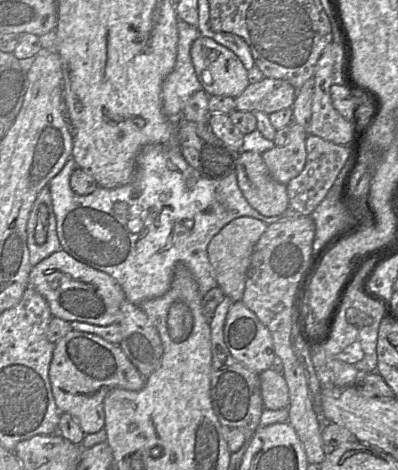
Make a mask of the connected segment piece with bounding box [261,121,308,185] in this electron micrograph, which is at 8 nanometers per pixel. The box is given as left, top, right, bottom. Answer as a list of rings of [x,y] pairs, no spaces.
[[[291,122],[290,134],[284,146],[274,146],[261,154],[271,177],[281,184],[287,184],[303,169],[306,162],[307,132],[299,124]]]

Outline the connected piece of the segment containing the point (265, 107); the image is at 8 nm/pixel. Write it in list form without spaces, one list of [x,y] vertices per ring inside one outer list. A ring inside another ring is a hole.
[[[264,77],[257,83],[250,83],[235,98],[235,109],[239,111],[260,111],[269,115],[273,112],[291,108],[297,90],[282,79]]]

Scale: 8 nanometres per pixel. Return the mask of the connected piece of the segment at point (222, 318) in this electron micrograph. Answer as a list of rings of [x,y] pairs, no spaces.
[[[225,296],[210,321],[212,353],[210,396],[213,410],[220,422],[223,436],[231,453],[239,451],[246,442],[250,441],[259,427],[264,410],[259,374],[236,361],[224,341],[226,317],[233,303],[229,297]]]

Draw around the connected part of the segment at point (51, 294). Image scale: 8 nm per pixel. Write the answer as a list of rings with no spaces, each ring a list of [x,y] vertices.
[[[63,249],[31,268],[29,286],[47,301],[53,317],[68,322],[79,321],[97,326],[119,324],[120,307],[126,300],[121,286],[115,279],[77,261]]]

